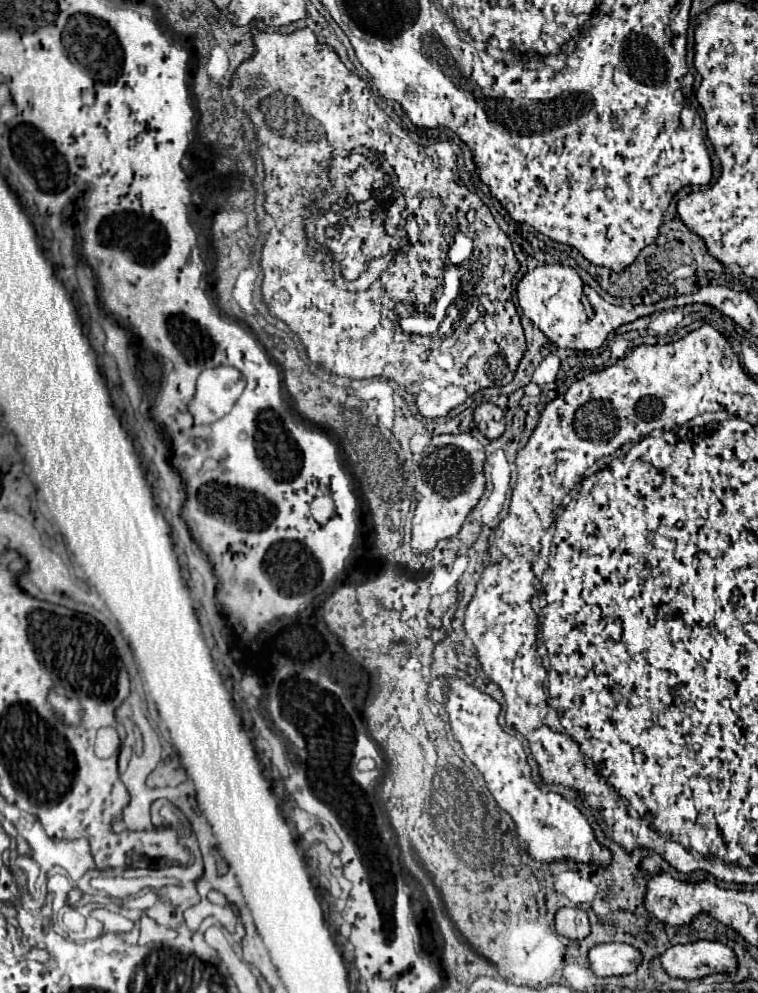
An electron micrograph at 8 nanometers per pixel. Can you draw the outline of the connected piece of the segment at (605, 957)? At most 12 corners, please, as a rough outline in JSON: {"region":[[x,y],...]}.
{"region":[[627,943],[589,949],[597,977],[629,975],[643,961]]}

